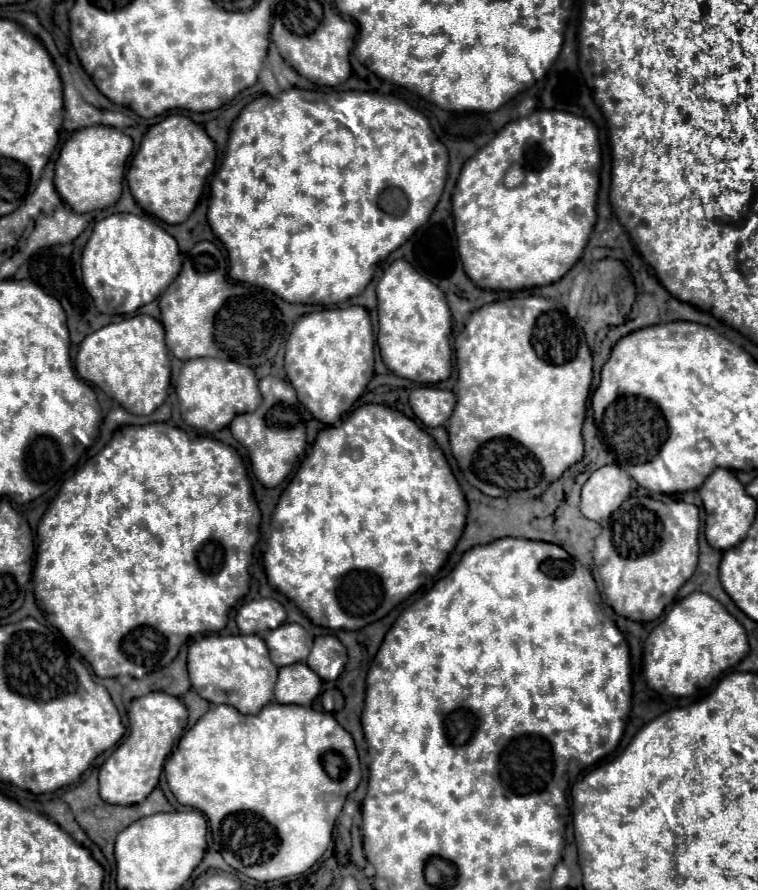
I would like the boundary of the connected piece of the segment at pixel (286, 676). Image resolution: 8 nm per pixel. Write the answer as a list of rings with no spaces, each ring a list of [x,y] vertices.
[[[291,664],[279,668],[279,680],[275,684],[275,700],[279,704],[299,704],[299,706],[311,706],[311,702],[321,692],[321,678],[307,666],[307,664]]]

